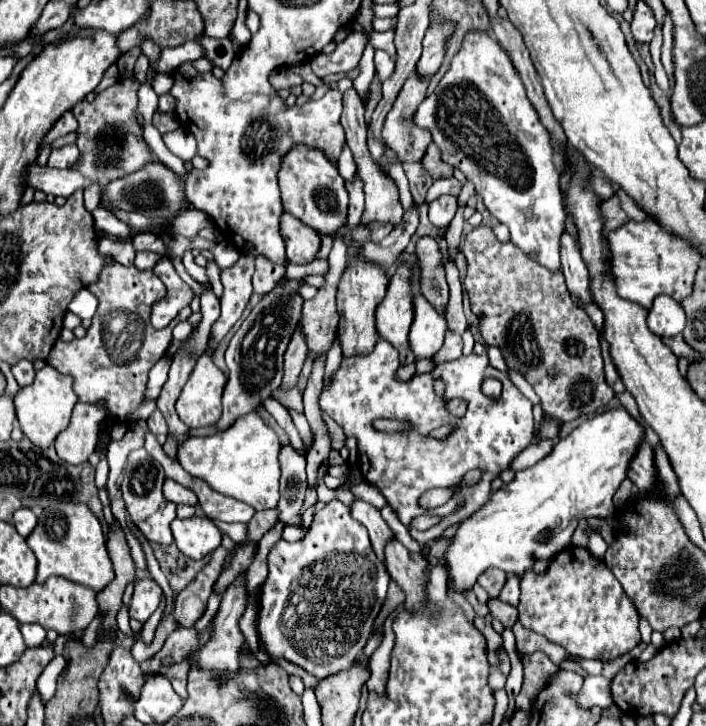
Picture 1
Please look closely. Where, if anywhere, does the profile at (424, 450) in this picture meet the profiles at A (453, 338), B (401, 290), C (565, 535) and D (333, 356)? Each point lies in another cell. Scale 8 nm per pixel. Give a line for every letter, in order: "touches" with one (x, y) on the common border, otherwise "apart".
A: touches (450, 360)
B: touches (393, 348)
C: touches (478, 508)
D: touches (333, 373)

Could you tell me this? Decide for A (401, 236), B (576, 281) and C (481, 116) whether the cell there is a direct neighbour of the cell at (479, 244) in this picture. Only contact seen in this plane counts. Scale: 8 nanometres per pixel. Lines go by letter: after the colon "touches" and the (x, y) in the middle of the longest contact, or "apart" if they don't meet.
A: apart
B: touches (565, 283)
C: touches (544, 265)

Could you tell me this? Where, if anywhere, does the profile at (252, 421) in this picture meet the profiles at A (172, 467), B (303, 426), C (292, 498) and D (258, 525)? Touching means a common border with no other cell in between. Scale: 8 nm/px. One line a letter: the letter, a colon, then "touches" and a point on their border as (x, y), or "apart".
A: touches (212, 488)
B: apart
C: touches (279, 476)
D: touches (266, 509)

